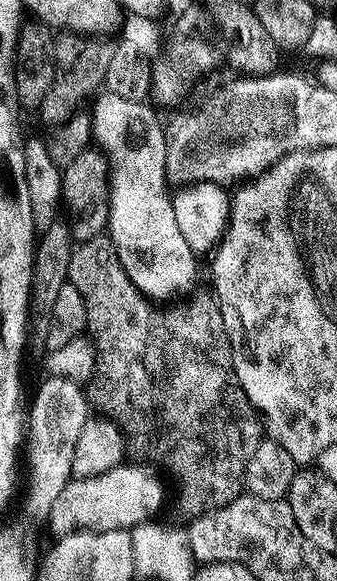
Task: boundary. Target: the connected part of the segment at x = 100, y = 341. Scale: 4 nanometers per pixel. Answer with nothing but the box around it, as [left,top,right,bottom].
[68,235,264,519]

